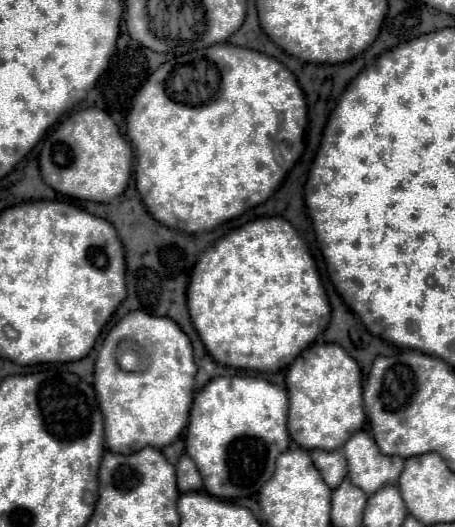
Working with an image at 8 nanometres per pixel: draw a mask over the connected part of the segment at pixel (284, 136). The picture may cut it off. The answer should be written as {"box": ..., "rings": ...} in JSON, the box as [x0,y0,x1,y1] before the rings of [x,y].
{"box":[127,44,305,234],"rings":[[[215,44],[191,52],[187,62],[165,62],[137,92],[127,118],[127,136],[137,152],[137,190],[151,216],[171,230],[187,234],[213,230],[263,204],[277,190],[303,150],[305,124],[303,90],[293,72],[267,54]]]}

